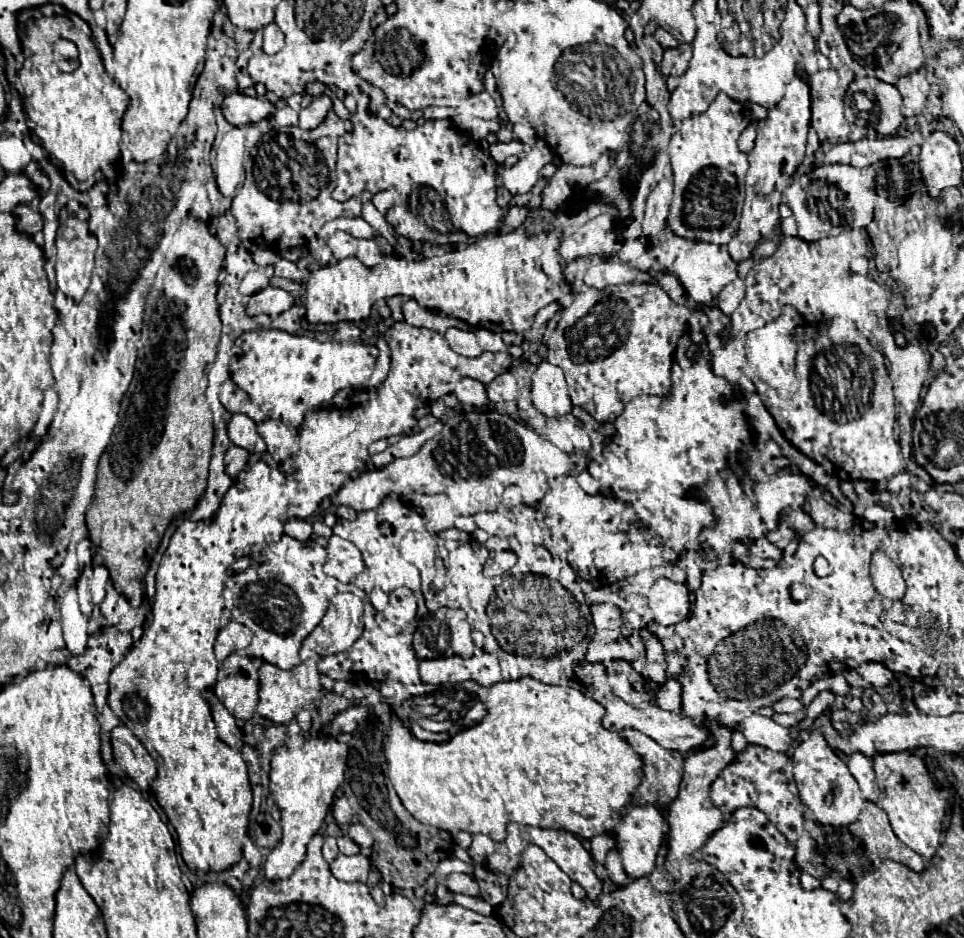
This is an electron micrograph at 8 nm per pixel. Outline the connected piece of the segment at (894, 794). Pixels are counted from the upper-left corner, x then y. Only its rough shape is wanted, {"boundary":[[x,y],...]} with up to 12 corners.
{"boundary":[[877,752],[879,800],[895,838],[925,862],[945,800],[925,770],[937,752]]}

